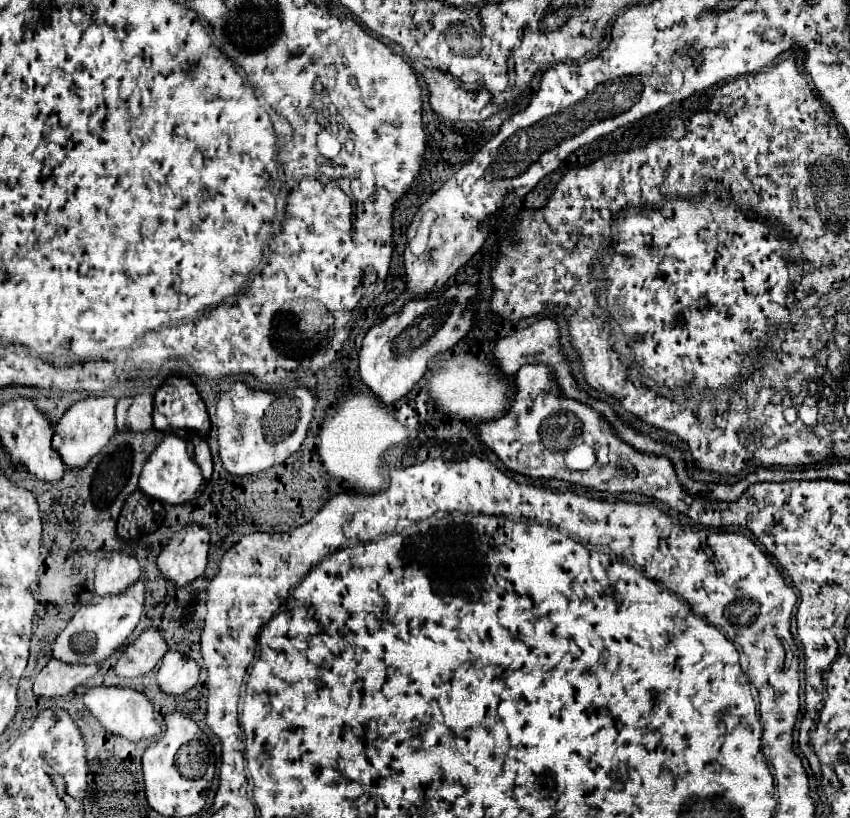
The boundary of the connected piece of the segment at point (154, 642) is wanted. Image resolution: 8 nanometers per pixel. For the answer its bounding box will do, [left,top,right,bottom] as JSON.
[114,628,168,678]

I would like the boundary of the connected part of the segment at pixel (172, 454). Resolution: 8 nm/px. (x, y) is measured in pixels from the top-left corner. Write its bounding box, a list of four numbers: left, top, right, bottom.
[140,434,212,506]

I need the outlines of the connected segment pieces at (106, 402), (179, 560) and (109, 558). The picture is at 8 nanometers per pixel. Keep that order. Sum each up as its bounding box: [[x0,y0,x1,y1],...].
[[52,396,116,468],[158,524,210,588],[94,552,140,596]]

